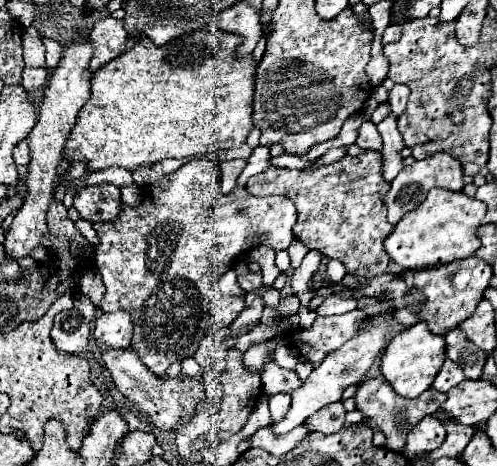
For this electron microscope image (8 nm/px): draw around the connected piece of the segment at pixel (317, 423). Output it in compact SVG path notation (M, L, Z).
M338 401L338 403L326 405L324 409L316 411L304 421L304 424L308 425L312 432L318 431L329 435L337 433L344 427L344 415L346 415L346 411L344 411L342 403Z

